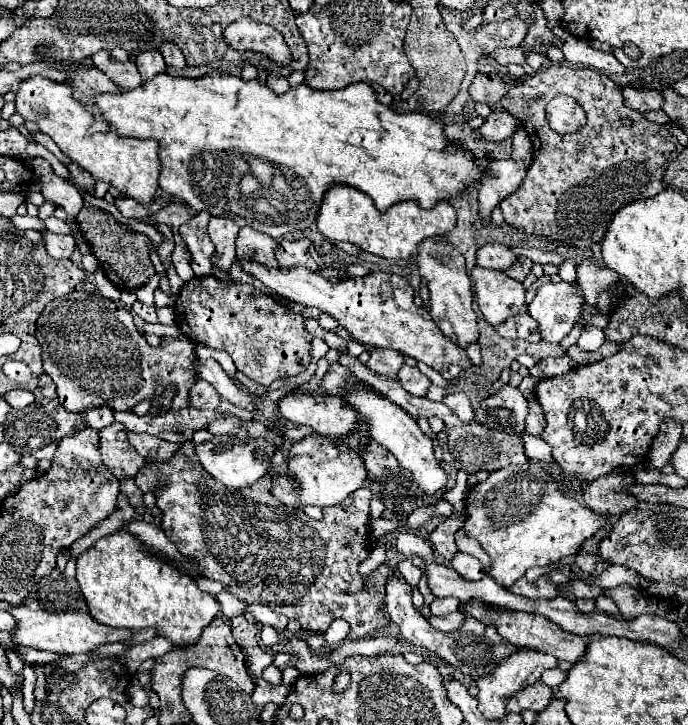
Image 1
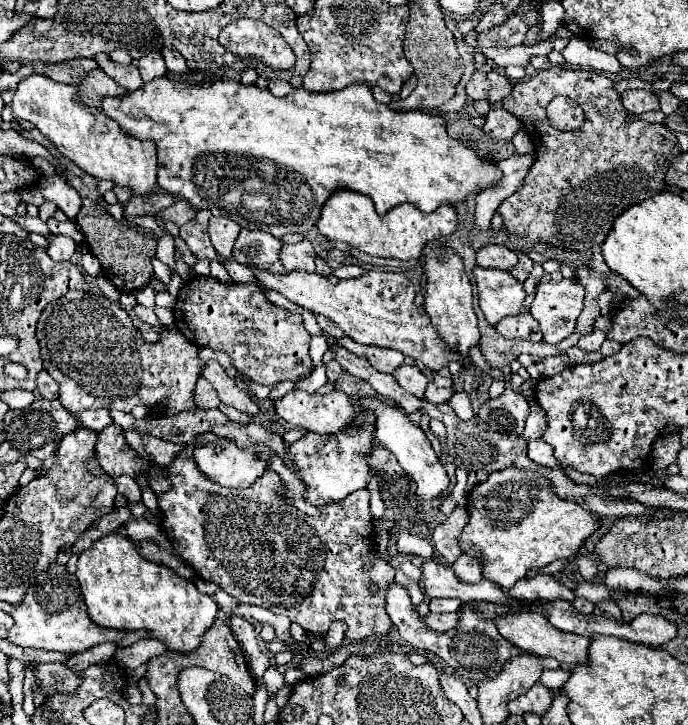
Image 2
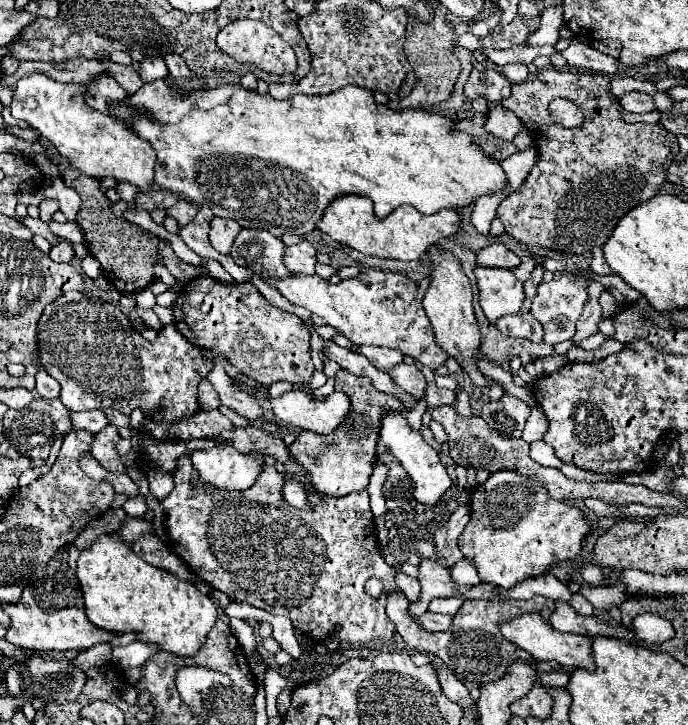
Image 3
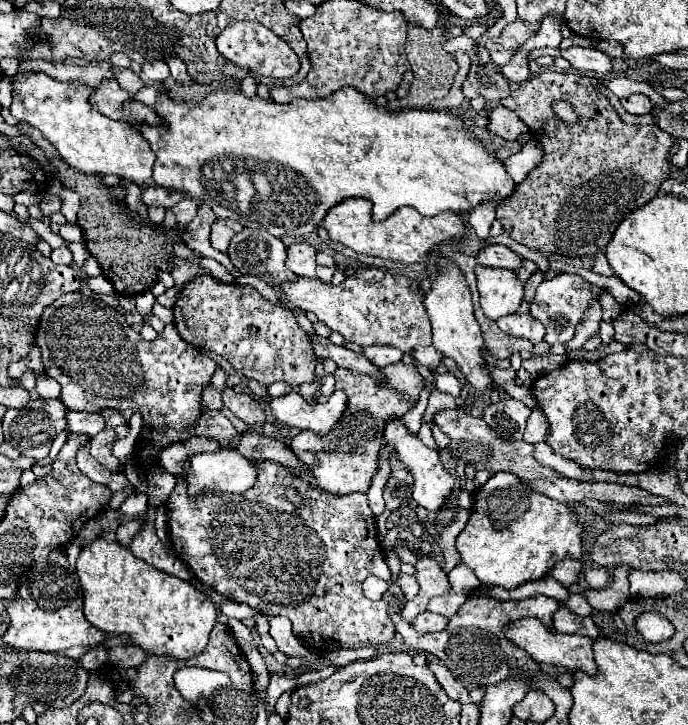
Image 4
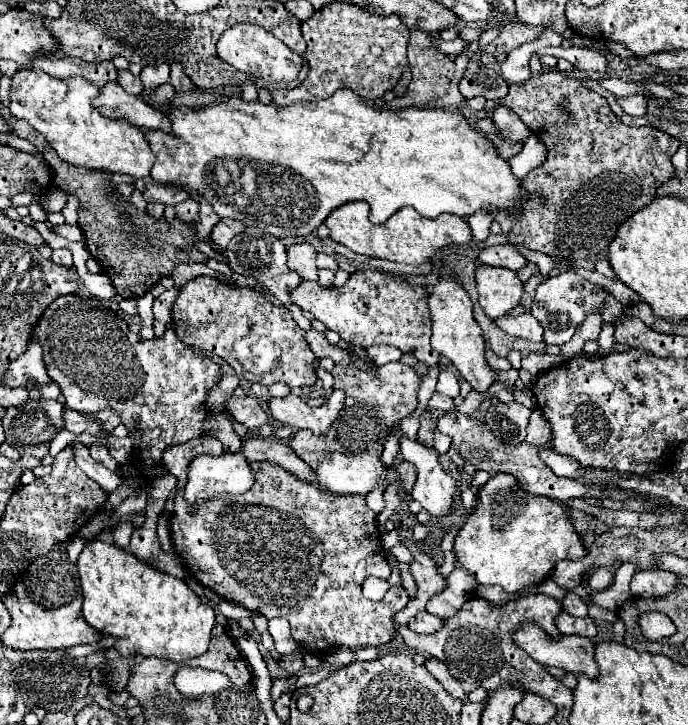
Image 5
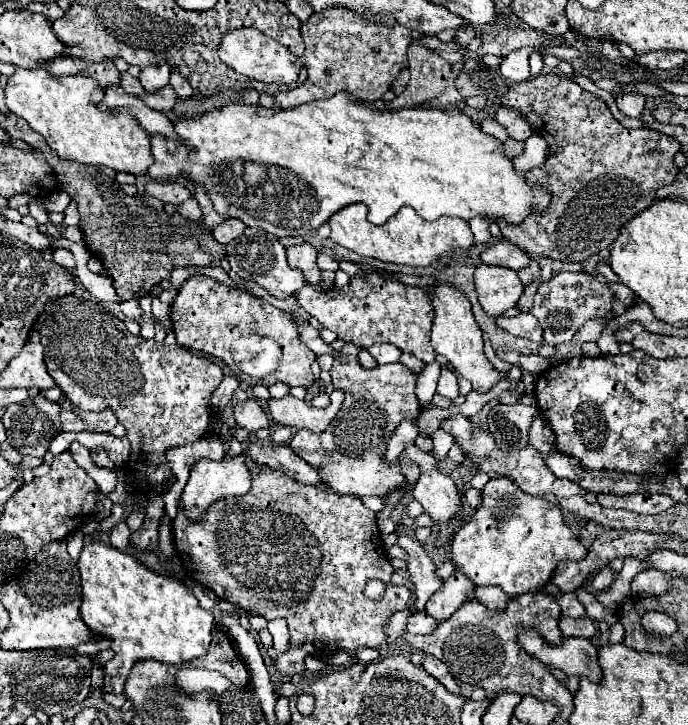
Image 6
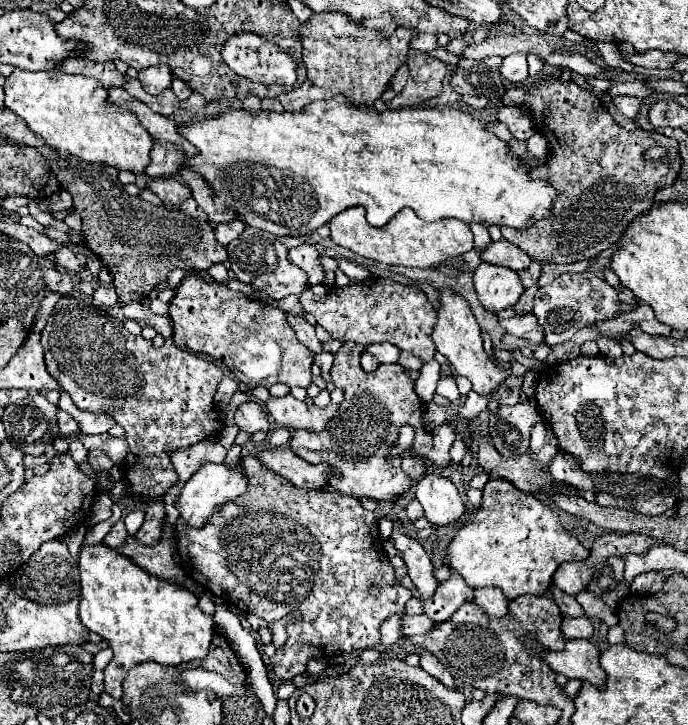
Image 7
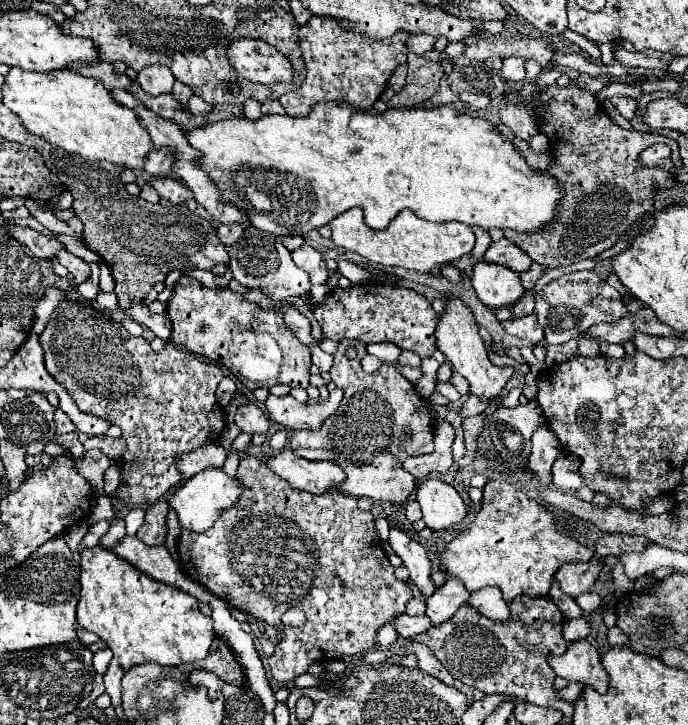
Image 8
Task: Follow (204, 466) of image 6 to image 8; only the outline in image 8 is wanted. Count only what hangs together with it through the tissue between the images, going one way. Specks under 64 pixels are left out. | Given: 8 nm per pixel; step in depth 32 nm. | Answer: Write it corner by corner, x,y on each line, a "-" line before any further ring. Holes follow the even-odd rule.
210,466
198,472
196,476
192,476
188,482
184,482
184,486
174,492
170,504
178,512
178,520
184,528
194,530
194,532
204,532
206,528
214,524
214,520
224,508
232,506
238,500
242,492
244,492
244,484
236,476
228,476
224,468

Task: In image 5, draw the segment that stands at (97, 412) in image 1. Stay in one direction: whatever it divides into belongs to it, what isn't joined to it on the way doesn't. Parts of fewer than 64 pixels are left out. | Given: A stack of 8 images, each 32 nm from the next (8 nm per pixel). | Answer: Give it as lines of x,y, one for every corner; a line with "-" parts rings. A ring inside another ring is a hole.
66,410
64,412
64,428
74,432
74,434
86,432
86,434
92,434
92,436
102,432
100,424
96,424
90,418
86,418
86,414
80,414
80,412
74,412
74,410

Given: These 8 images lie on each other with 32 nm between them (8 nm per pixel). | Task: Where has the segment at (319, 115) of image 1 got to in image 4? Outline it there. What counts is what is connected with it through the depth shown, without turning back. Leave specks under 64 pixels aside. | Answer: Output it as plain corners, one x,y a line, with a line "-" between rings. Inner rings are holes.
152,84
152,86
140,88
138,94
136,94
136,100
140,100
142,104
148,104
148,108
156,108
156,112
160,112
160,120
164,120
164,124
168,124
168,128
148,128
148,124
144,124
144,128
140,128
140,124
136,124
142,138
150,142
150,148
156,154
152,178
158,186
174,190
174,192
182,192
184,196
188,196
192,200
198,200
200,204
208,204
218,218
240,220
240,224
246,226
246,228
264,228
276,238
282,238
286,234
288,236
304,236
304,234
314,232
314,228
318,228
318,224
322,222
328,208
334,206
336,202
344,200
344,198
350,198
350,196
368,198
374,204
372,218
376,222
380,222
380,220
388,218
394,210
398,210
400,206
412,206
424,216
436,216
442,210
470,212
480,200
486,200
486,198
506,200
514,192
514,182
508,178
508,174
504,170
504,164
496,156
488,154
484,150
482,142
474,134
464,130
460,118
456,118
452,114
446,114
446,112
436,112
436,110
400,110
400,112
392,112
384,106
376,106
368,96
356,92
356,88
342,88
342,90
336,90
332,96
326,96
326,98
316,98
316,100
296,98
288,104
278,104
272,98
260,98
260,96
248,98
242,90
232,90
232,88
220,88
220,90
204,96
204,100
178,102
164,90
164,84

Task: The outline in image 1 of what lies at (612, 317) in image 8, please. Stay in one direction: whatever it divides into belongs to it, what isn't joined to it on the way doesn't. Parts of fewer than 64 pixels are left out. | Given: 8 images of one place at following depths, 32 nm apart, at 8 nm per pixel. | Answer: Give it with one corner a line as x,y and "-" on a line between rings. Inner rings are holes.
568,282
544,284
528,304
528,314
538,322
542,340
560,342
578,322
582,298
572,292

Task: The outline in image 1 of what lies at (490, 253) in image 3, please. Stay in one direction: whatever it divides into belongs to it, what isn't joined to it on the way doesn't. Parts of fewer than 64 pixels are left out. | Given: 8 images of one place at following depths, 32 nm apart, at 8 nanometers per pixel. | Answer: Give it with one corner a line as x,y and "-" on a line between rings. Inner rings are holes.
484,244
478,248
476,264
492,270
506,270
516,262
516,256
504,244

